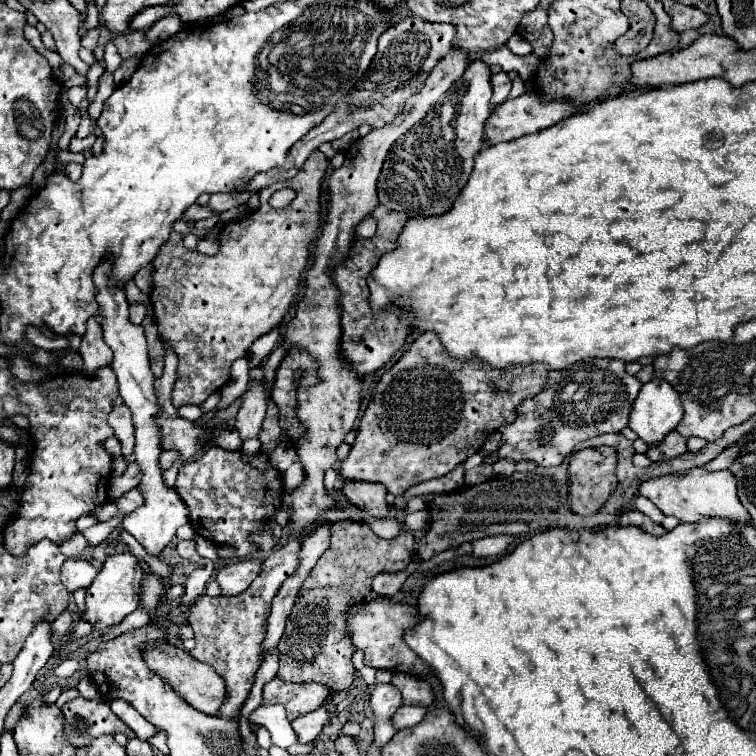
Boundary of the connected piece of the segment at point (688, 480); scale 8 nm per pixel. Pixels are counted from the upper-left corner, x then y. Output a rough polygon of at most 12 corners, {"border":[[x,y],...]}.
{"border":[[729,470],[641,484],[665,516],[681,522],[747,522]]}

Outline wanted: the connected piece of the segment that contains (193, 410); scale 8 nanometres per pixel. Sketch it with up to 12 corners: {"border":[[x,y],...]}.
{"border":[[193,404],[177,408],[185,420],[201,418],[201,408]]}

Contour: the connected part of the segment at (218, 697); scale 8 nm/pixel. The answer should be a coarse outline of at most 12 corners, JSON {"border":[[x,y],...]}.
{"border":[[171,644],[145,662],[199,712],[219,716],[225,680]]}

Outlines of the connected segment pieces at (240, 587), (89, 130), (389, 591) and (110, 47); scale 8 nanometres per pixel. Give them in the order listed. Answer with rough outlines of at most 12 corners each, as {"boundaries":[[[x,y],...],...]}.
{"boundaries":[[[235,562],[219,570],[223,596],[235,596],[259,576],[261,562]],[[87,112],[83,114],[76,136],[101,136],[101,130]],[[407,572],[379,574],[373,592],[381,598],[395,596],[407,580]],[[113,42],[105,46],[105,70],[113,72],[121,56]]]}

